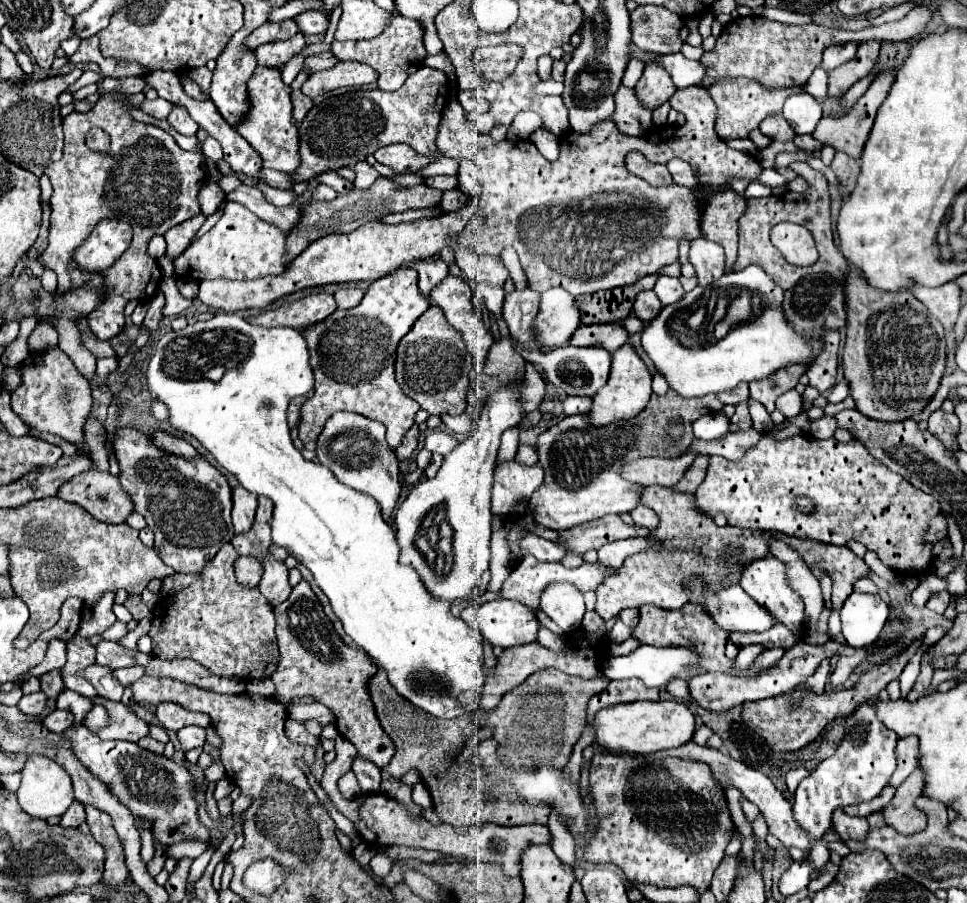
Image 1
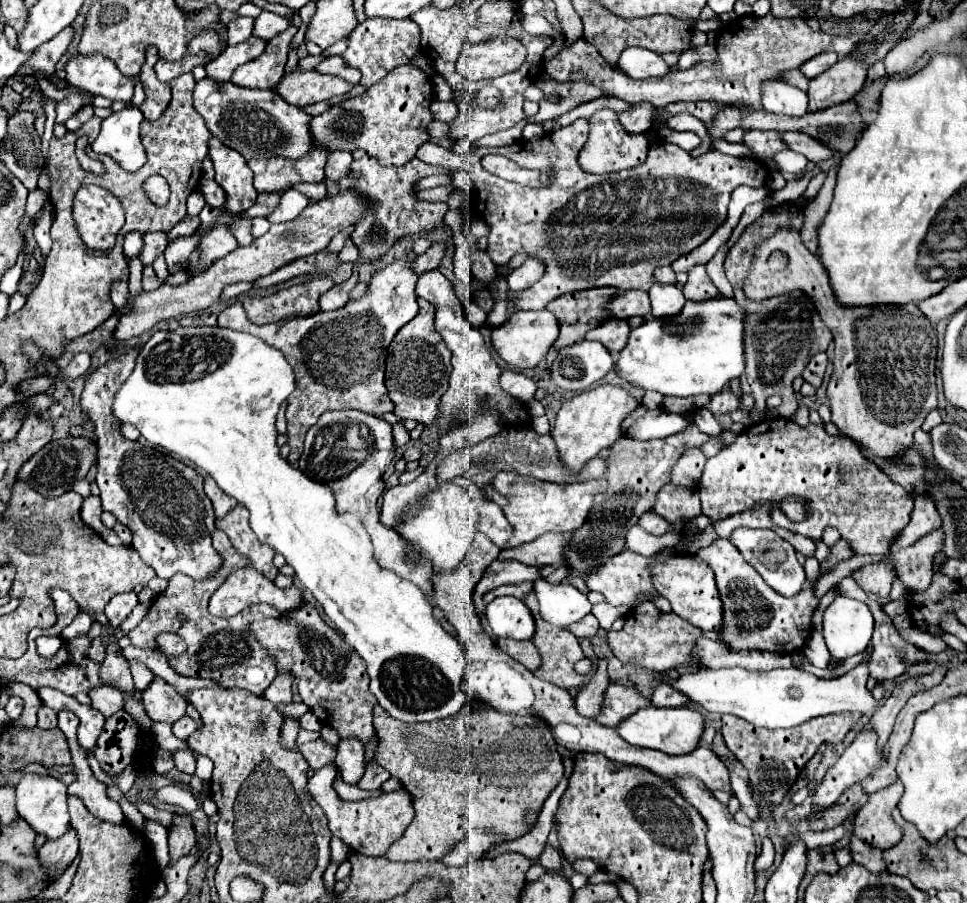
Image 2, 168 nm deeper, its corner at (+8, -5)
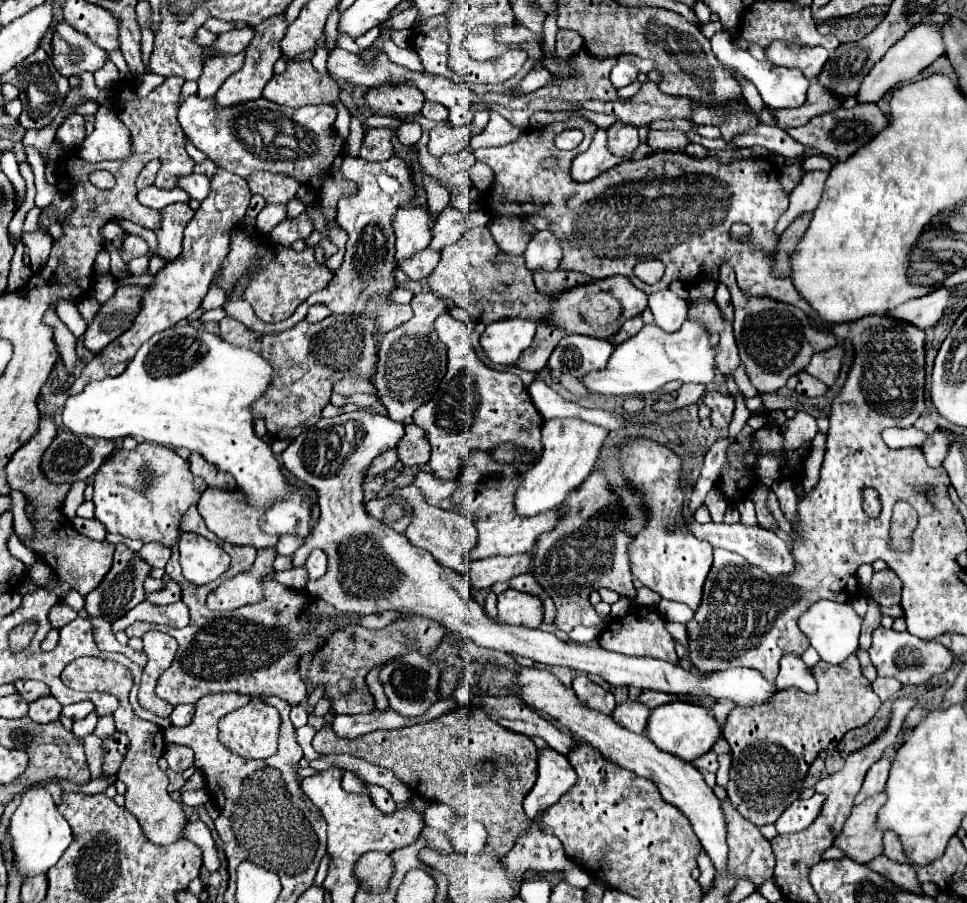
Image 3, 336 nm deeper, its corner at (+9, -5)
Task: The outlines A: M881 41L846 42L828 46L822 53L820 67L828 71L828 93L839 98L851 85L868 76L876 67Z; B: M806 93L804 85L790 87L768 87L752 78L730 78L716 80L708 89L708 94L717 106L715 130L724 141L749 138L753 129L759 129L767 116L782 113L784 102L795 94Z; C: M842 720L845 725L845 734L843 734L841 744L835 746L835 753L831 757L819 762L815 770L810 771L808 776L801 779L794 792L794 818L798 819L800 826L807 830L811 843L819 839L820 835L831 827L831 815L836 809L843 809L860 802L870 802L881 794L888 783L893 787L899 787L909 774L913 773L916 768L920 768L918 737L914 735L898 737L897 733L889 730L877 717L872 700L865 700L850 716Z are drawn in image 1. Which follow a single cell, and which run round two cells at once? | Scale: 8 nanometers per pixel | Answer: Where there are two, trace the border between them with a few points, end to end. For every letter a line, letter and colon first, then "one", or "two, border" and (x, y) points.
A: two, border (858, 43), (854, 56), (851, 59), (828, 71)
B: one
C: two, border (898, 737), (894, 747), (896, 765), (888, 779), (889, 782)

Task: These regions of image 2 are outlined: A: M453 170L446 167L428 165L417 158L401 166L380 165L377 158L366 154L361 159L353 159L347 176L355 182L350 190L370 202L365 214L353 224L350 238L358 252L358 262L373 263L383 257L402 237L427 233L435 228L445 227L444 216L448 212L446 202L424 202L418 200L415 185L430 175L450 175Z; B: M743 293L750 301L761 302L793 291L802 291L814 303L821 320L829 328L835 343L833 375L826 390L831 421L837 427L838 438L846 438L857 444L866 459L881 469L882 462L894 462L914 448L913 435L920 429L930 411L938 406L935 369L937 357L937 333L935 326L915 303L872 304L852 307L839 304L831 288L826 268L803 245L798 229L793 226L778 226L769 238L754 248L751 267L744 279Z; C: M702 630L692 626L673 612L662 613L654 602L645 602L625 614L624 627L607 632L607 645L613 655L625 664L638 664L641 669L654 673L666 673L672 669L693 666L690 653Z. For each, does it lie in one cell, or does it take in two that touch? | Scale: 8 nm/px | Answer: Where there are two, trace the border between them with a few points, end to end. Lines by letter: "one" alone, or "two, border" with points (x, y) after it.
A: one
B: one
C: one

